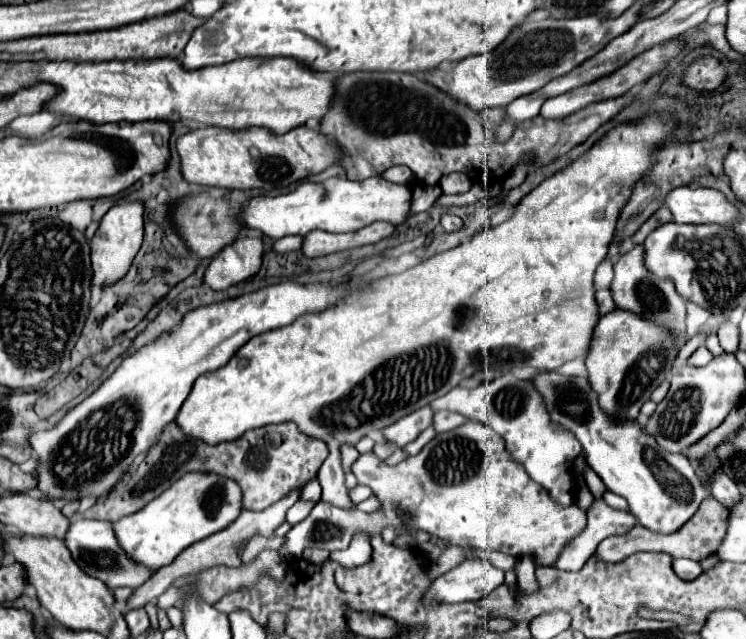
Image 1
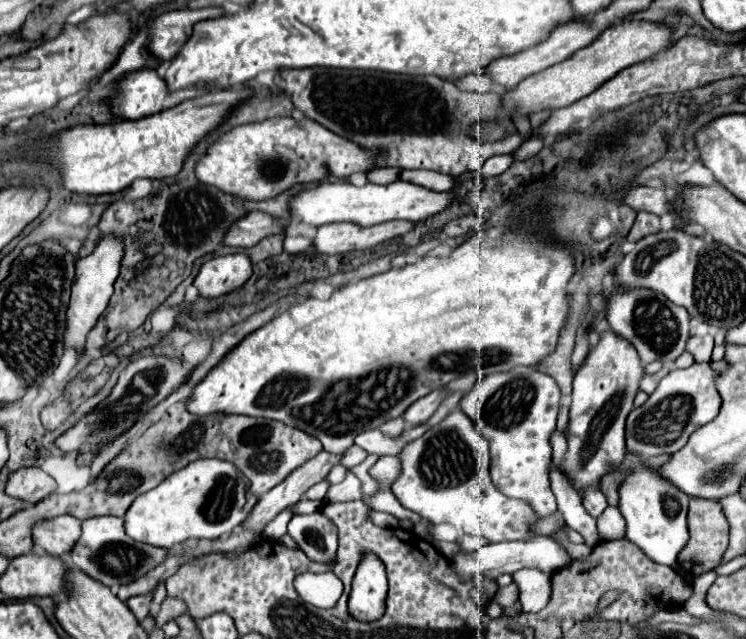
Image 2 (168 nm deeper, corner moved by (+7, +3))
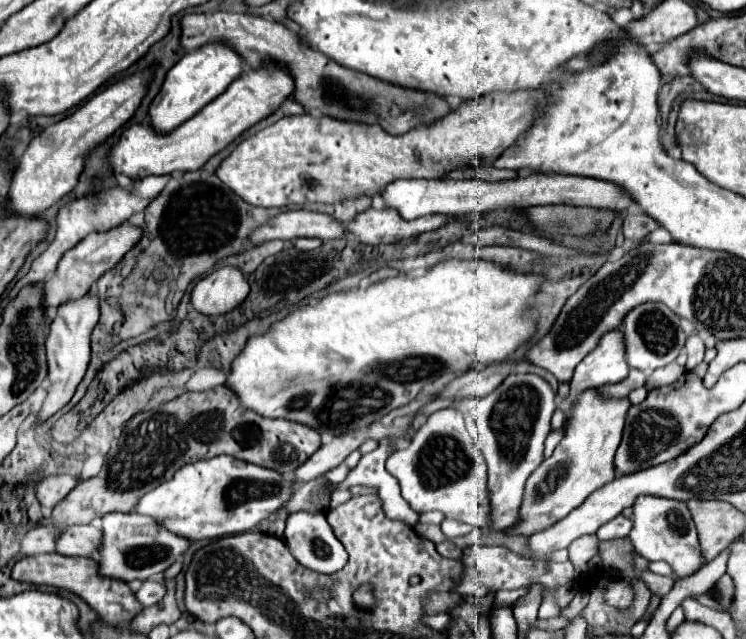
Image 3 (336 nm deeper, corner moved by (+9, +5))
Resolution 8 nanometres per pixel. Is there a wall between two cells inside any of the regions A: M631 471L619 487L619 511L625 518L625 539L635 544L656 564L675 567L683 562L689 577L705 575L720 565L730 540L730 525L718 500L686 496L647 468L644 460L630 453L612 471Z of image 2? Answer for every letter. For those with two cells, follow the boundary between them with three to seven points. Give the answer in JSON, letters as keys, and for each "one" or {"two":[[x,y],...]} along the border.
{"A":{"two":[[690,497],[687,515],[689,537],[678,553],[678,563]]}}

